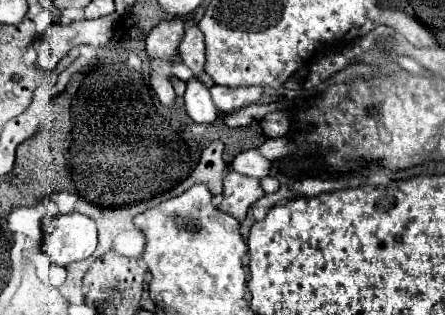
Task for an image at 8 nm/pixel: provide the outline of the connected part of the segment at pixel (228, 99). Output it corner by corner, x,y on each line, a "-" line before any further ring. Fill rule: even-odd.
213,86
211,96
221,112
231,112
249,104
255,104
263,94
261,86
247,86
247,88
225,88
225,86

